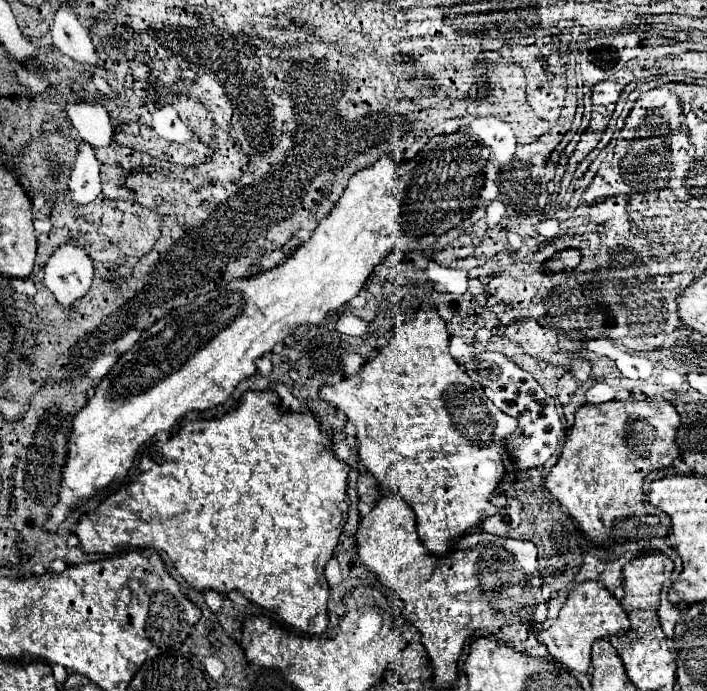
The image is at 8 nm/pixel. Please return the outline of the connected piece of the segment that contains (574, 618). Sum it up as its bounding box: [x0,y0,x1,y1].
[540,580,630,672]

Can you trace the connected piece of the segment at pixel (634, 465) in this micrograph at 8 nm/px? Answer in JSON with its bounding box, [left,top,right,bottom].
[546,398,680,544]

